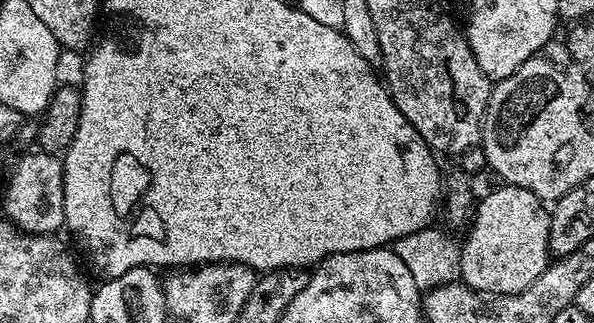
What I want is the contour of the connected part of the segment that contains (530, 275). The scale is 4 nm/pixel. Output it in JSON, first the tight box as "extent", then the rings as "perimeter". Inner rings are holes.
{"extent":[459,185,552,295],"perimeter":[[[496,185],[484,200],[474,207],[474,218],[467,228],[468,236],[459,244],[459,278],[467,287],[491,295],[522,293],[548,267],[550,221],[552,216],[545,200],[530,189]]]}

